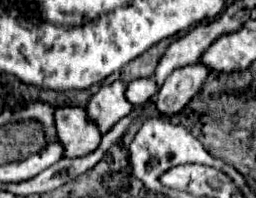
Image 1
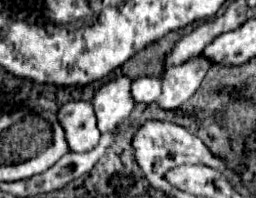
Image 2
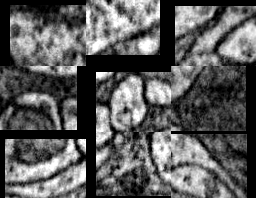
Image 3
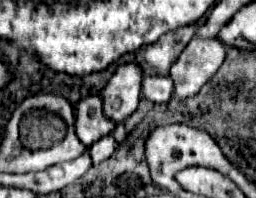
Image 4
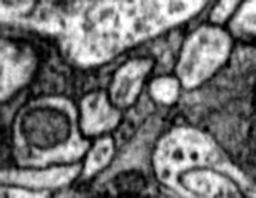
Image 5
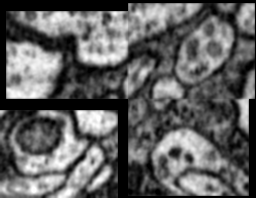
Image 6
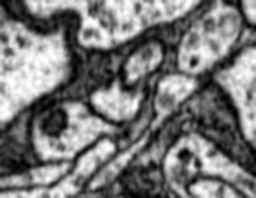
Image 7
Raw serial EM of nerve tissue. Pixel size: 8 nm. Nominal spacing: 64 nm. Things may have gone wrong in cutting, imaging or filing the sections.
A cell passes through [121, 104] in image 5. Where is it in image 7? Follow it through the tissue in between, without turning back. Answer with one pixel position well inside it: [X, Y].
[146, 59]

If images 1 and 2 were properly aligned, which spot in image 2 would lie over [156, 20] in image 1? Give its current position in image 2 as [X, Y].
[156, 15]

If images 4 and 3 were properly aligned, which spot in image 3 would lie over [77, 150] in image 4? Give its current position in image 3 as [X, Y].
[81, 157]

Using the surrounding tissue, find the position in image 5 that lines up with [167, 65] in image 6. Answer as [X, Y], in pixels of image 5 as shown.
[168, 62]

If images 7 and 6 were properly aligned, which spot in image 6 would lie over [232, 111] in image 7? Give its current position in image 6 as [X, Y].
[225, 109]

